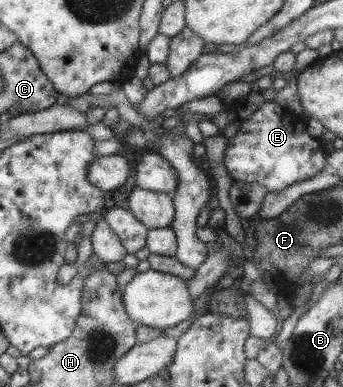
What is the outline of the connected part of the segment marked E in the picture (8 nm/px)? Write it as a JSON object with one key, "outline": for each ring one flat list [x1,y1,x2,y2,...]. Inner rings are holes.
{"outline":[[264,101,240,121,237,133,222,144,222,164,233,181,256,182,268,191,284,189,293,182,302,182,326,162,327,154,320,139,305,136,306,123,276,102]]}

